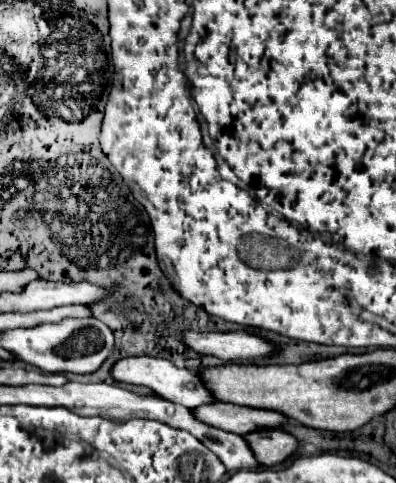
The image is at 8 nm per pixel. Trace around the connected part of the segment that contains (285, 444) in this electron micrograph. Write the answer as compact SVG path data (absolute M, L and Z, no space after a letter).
M262 429L256 433L244 435L244 439L252 445L258 463L262 463L266 467L284 463L300 447L300 441L284 429L278 429L278 431L276 429Z

